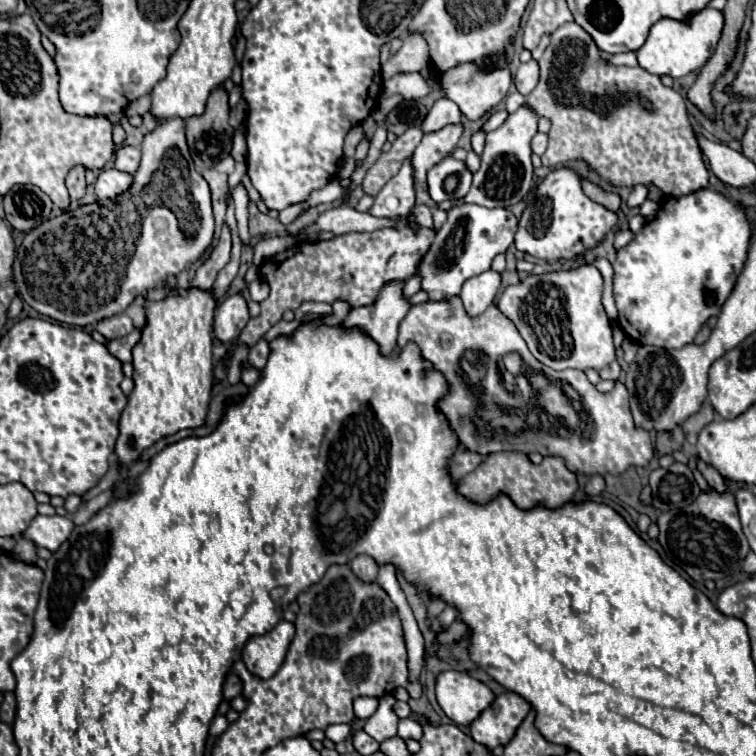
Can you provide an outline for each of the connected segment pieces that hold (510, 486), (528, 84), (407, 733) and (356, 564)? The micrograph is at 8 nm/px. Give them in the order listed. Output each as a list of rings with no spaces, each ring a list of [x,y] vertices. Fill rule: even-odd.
[[[500,451],[500,453],[492,453],[482,465],[476,467],[476,471],[468,473],[458,483],[458,491],[476,503],[486,503],[504,491],[522,509],[530,509],[538,503],[546,507],[560,507],[566,501],[570,501],[578,491],[578,477],[574,471],[566,467],[564,459],[560,459],[558,455],[548,455],[542,459],[540,465],[534,465],[526,453]]]
[[[530,59],[528,63],[522,63],[514,75],[514,83],[522,95],[528,95],[538,83],[538,63],[534,59]]]
[[[406,717],[406,719],[400,719],[400,723],[398,723],[398,735],[402,737],[402,739],[408,739],[408,737],[412,737],[412,739],[420,739],[422,735],[422,731],[420,731],[422,727],[420,727],[420,723],[418,721],[414,721],[414,719],[410,719],[410,717]]]
[[[358,555],[356,559],[352,559],[348,563],[348,567],[352,567],[352,573],[364,581],[364,583],[374,583],[376,581],[376,575],[378,575],[378,565],[374,563],[372,557],[368,555]]]

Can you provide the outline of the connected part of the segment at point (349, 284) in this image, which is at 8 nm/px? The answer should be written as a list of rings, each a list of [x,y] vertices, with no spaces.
[[[376,229],[370,233],[344,233],[334,239],[300,241],[294,247],[270,257],[260,273],[270,285],[270,295],[260,303],[262,311],[250,319],[236,343],[254,345],[264,333],[282,319],[286,309],[296,309],[302,301],[332,303],[336,299],[348,301],[352,307],[370,305],[378,297],[378,291],[388,281],[406,281],[416,273],[420,257],[432,245],[434,229]]]

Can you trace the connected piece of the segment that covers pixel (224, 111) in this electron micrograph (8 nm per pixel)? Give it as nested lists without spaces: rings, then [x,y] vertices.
[[[220,85],[208,97],[204,115],[186,119],[186,137],[196,167],[212,167],[230,155],[234,129],[228,123],[228,91]]]

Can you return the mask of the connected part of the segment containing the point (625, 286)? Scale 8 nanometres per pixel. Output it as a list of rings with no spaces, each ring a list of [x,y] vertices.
[[[700,189],[700,191],[694,191],[692,195],[682,195],[682,197],[664,197],[660,201],[660,207],[656,211],[656,217],[646,223],[636,235],[634,239],[616,251],[616,261],[612,263],[614,267],[614,299],[616,299],[616,307],[618,307],[618,323],[622,325],[624,333],[628,337],[632,337],[636,343],[642,343],[642,345],[656,345],[656,347],[664,347],[664,349],[680,349],[688,343],[692,343],[694,335],[700,331],[700,327],[708,321],[708,317],[712,315],[718,315],[724,301],[728,299],[728,295],[732,293],[734,285],[736,285],[736,279],[744,267],[744,261],[746,261],[746,255],[748,255],[748,247],[750,247],[750,237],[752,237],[752,229],[750,229],[750,223],[748,223],[748,217],[746,217],[746,209],[742,205],[736,205],[728,199],[724,199],[722,193],[718,191],[712,191],[712,189]]]

